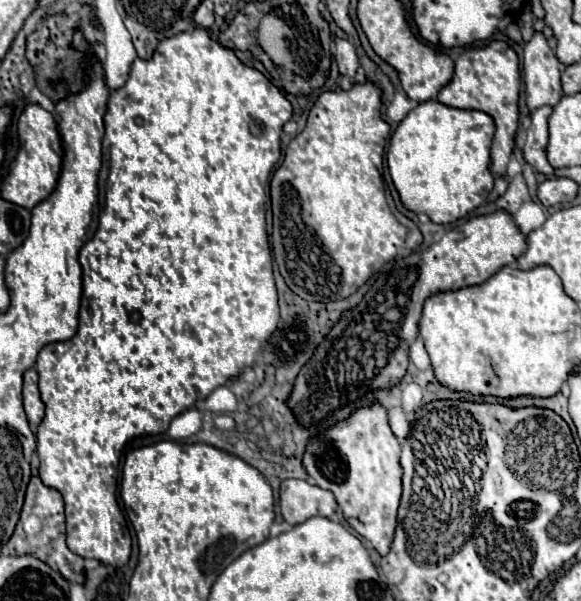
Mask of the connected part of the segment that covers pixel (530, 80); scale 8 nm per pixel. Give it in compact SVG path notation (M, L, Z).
M534 33L534 37L526 43L522 67L528 109L534 111L542 105L554 107L562 97L560 61L548 47L542 33Z

